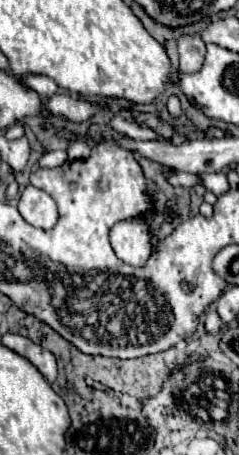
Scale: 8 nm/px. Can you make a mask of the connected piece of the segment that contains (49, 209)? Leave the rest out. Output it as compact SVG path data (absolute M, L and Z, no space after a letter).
M27 185L19 199L19 213L23 219L35 227L51 229L57 223L57 205L55 201L41 189Z

